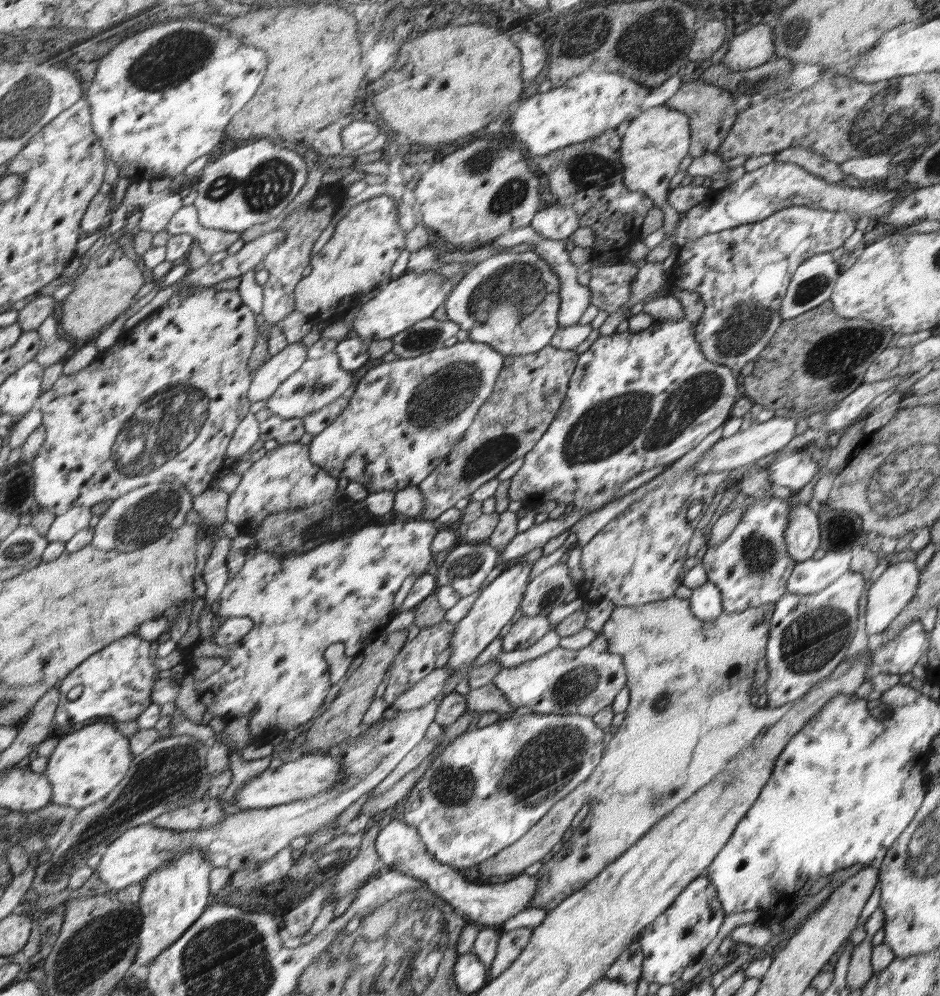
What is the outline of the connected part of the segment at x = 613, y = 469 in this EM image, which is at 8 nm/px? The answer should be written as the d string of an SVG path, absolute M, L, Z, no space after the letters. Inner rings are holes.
M686 318L679 321L671 321L670 319L655 320L648 328L636 333L628 330L610 336L599 336L581 354L577 370L574 371L573 378L570 379L568 397L561 404L560 414L553 420L552 426L542 436L542 440L525 456L525 463L522 464L522 467L510 479L508 498L511 501L517 500L525 504L532 504L537 500L540 502L555 500L557 503L564 502L567 505L573 502L575 504L574 508L578 507L582 510L586 508L585 516L589 515L608 504L608 502L612 502L617 495L617 490L628 479L634 478L637 472L674 463L678 458L682 458L686 452L690 452L694 446L698 446L712 430L722 426L728 420L730 410L733 410L733 404L742 397L738 394L738 387L736 375L727 366L714 364L714 361L706 360L704 352L701 351L700 341L696 339L696 327Z

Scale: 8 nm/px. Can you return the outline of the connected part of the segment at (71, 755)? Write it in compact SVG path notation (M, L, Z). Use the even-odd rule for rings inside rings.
M104 722L88 725L61 739L59 747L49 758L50 766L44 773L54 785L53 802L82 810L104 800L126 780L132 768L136 756L130 739L115 724Z

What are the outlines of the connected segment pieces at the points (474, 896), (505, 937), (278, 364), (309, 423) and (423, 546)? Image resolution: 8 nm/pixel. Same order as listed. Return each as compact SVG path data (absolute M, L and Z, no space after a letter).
M394 819L381 828L375 840L380 864L386 864L390 869L399 870L408 876L419 878L424 887L430 892L440 896L453 908L458 908L467 914L468 920L480 927L492 926L499 928L506 920L518 916L528 908L533 899L537 876L527 875L514 877L514 880L492 886L478 886L466 882L458 872L454 874L454 867L437 862L432 853L427 851L418 831L413 826L400 820Z
M522 926L501 932L497 944L497 953L493 963L489 966L488 979L491 980L500 976L516 962L521 952L528 946L529 940L533 936L533 929Z
M301 341L287 344L278 354L253 371L248 397L252 402L270 398L274 391L307 359L308 348Z
M360 368L352 371L352 384L334 402L330 402L320 411L314 411L303 418L304 432L316 436L326 428L348 406L351 396L354 394L358 382L365 374L358 372Z
M422 518L393 521L384 525L368 525L352 536L322 543L304 554L281 557L271 552L260 552L246 559L224 591L219 616L225 620L249 616L253 620L250 632L239 643L230 646L218 646L212 637L200 638L194 646L192 656L183 660L193 671L194 664L200 657L228 658L228 664L220 673L204 680L196 680L201 702L214 717L222 717L225 721L252 714L249 729L254 735L253 742L266 730L282 732L310 720L330 690L330 670L322 658L324 650L334 642L344 642L344 656L353 659L360 650L384 634L394 612L394 594L404 579L412 573L416 576L426 573L426 566L432 560L430 544L433 544L434 534L436 528L432 522Z

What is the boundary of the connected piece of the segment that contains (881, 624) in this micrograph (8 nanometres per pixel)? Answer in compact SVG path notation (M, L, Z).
M901 561L889 566L866 591L866 635L880 634L909 606L921 582L921 571L914 561Z

